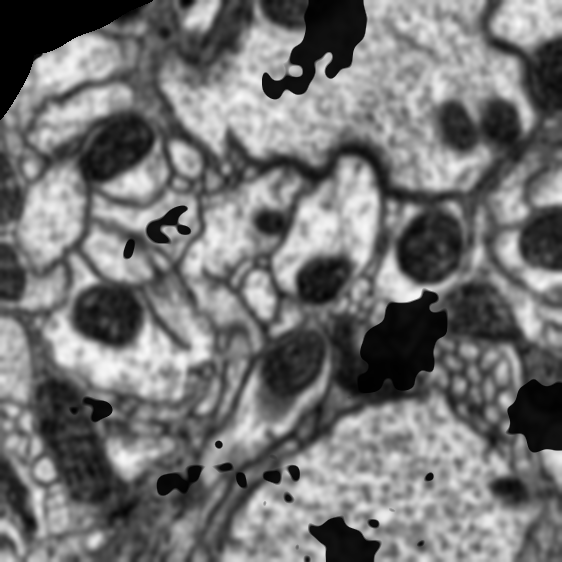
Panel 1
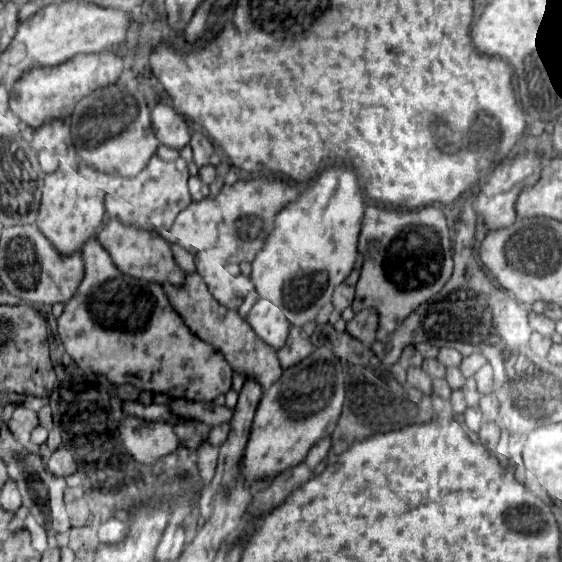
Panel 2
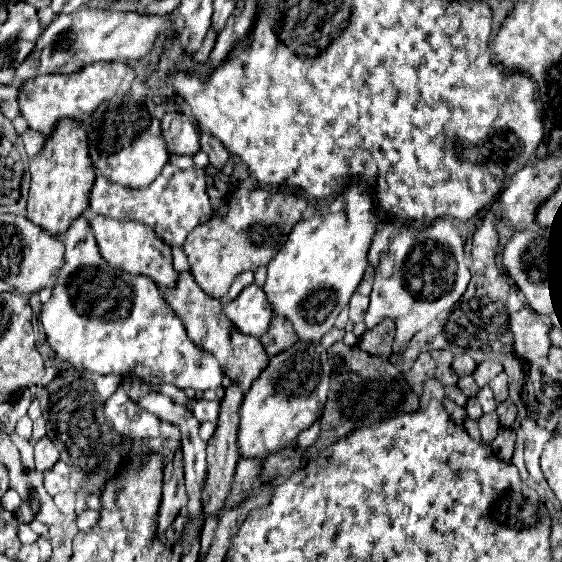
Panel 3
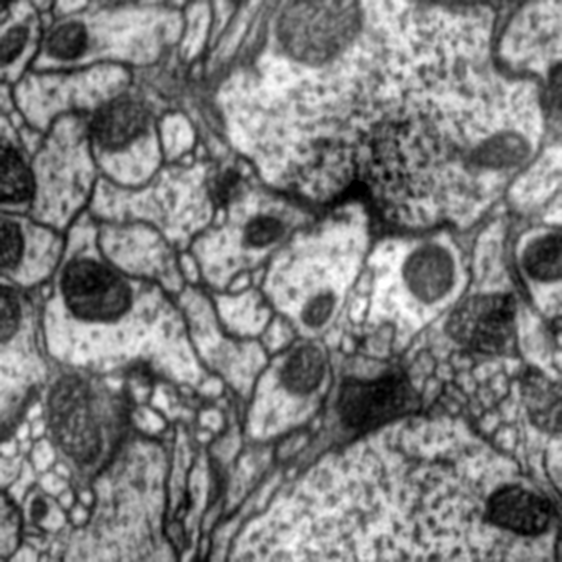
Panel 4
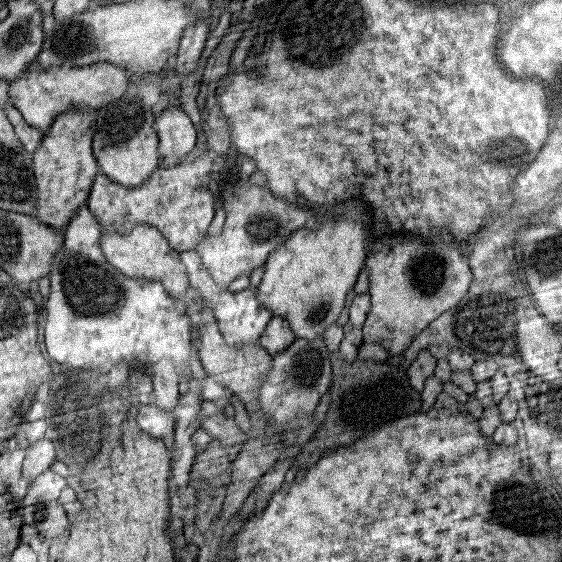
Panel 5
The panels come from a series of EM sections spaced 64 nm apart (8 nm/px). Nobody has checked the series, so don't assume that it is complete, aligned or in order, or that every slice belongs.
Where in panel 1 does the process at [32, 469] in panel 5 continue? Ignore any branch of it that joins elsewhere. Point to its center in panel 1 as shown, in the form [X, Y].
[45, 471]

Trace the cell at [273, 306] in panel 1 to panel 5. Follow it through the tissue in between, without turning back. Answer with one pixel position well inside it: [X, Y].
[241, 319]

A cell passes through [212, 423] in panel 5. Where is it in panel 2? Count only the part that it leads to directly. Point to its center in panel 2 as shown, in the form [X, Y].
[207, 411]

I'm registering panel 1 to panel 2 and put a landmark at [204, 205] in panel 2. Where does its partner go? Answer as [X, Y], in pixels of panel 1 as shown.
[222, 197]

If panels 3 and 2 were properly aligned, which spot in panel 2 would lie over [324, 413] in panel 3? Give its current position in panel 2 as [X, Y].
[339, 423]

